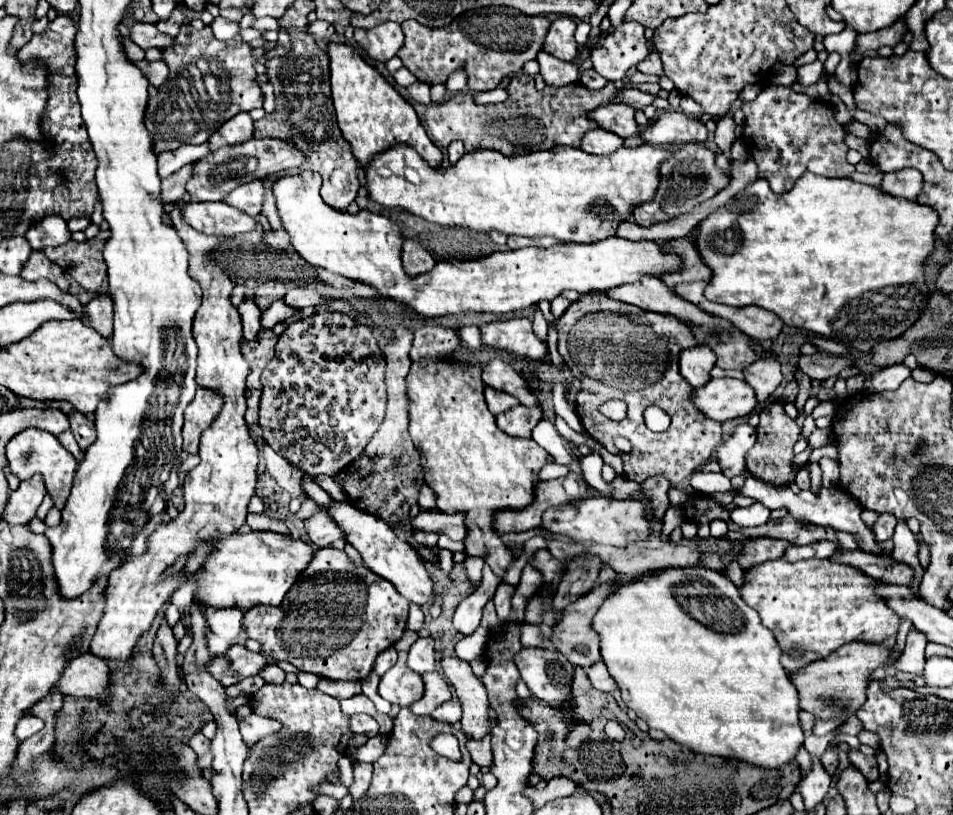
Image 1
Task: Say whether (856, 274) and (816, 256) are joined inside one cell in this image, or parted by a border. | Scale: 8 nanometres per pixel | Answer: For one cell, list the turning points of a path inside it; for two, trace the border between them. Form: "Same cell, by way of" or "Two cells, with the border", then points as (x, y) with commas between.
Same cell, by way of (844, 253)

